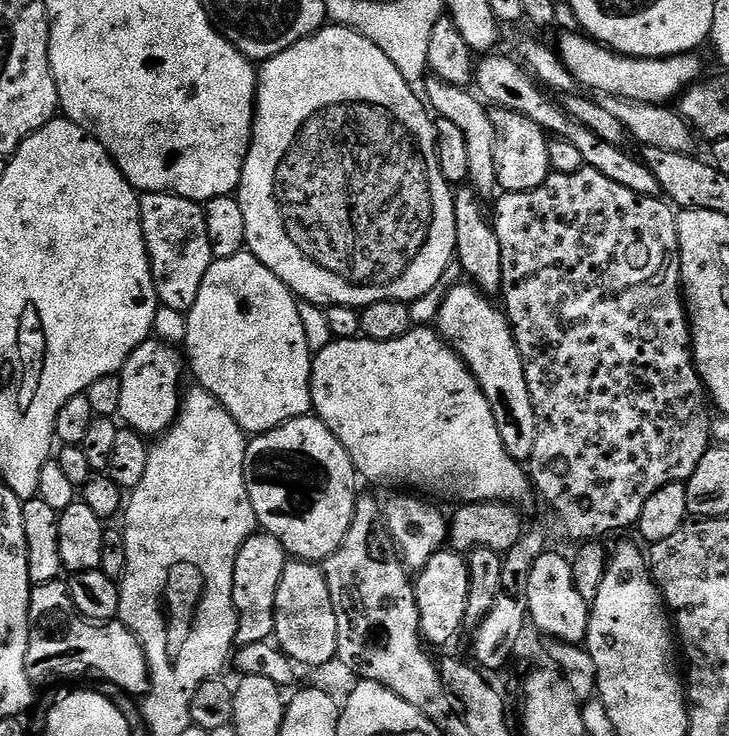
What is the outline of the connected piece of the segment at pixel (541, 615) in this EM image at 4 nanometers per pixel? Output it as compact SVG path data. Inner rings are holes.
M545 550L534 562L534 570L530 570L528 583L528 620L548 638L560 640L564 644L583 645L588 639L589 601L578 594L578 586L574 586L574 574L569 557L559 556L552 550Z

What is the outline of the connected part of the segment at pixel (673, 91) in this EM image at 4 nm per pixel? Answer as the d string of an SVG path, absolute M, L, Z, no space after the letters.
M579 31L576 32L568 32L561 38L558 55L565 70L575 78L581 89L593 88L604 96L617 96L639 104L668 106L701 79L700 71L703 70L704 64L699 60L699 55L683 52L681 56L659 58L626 56L596 43Z

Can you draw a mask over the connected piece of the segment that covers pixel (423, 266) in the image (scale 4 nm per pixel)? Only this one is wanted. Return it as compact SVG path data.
M325 26L320 31L315 32L314 35L307 36L305 40L299 40L294 46L282 50L282 54L272 56L269 60L265 60L259 65L256 77L256 120L252 124L252 141L244 159L244 169L242 170L242 178L240 179L238 189L238 199L242 206L242 214L246 217L246 248L251 255L257 256L301 301L308 301L319 306L350 306L357 310L370 306L374 302L382 302L383 300L411 302L422 298L422 294L430 294L430 290L441 287L446 270L453 264L456 255L454 188L453 185L448 183L447 178L445 178L438 166L438 158L436 157L436 126L433 117L430 115L425 101L421 99L418 92L418 97L416 97L416 92L412 88L415 87L413 87L409 80L402 78L402 74L398 74L398 66L394 66L394 62L390 62L390 58L386 58L386 54L382 54L382 50L378 50L378 46L374 46L374 42L370 42L365 36L358 34L354 29L343 26Z

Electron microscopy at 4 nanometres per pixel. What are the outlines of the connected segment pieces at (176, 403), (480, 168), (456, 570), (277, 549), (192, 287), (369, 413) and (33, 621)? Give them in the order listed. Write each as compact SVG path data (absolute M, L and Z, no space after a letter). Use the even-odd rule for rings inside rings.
M150 338L124 363L119 378L122 382L122 402L118 413L119 419L132 430L145 438L156 438L168 431L180 413L182 387L180 379L186 376L186 360L175 347Z
M435 78L429 79L424 86L423 95L426 97L431 111L439 119L454 122L454 126L458 126L458 130L462 130L470 166L467 183L481 198L495 197L498 192L498 170L494 170L494 126L490 122L490 111L486 107L485 101L479 95L471 96L468 88L459 88Z
M451 550L436 552L434 558L430 558L430 562L426 562L426 566L419 569L414 587L420 615L421 637L429 645L450 643L465 625L464 618L470 592L470 570L467 559L461 553Z
M257 530L238 550L238 558L234 562L234 606L238 618L236 644L250 646L262 644L273 639L276 630L276 595L278 582L282 582L282 570L286 570L289 555L268 532Z
M145 192L140 196L142 234L148 247L148 261L156 287L156 299L170 310L187 314L198 302L202 278L210 270L213 254L207 234L205 205L172 192Z
M416 326L402 338L390 342L363 338L333 339L332 343L312 357L312 406L318 419L333 432L338 442L342 442L342 446L350 454L352 465L363 479L365 476L376 484L405 484L408 487L405 489L415 490L420 494L431 494L433 497L441 496L444 500L456 500L455 502L460 504L473 504L483 500L517 502L516 500L527 498L528 488L530 492L529 473L522 470L521 465L508 455L506 446L502 446L502 434L498 434L498 422L494 422L494 410L490 410L490 402L486 402L486 394L482 394L474 374L464 365L464 359L452 349L451 344L447 344L441 338L435 327Z
M63 579L35 585L28 611L28 649L26 650L26 674L34 682L47 676L68 676L79 668L97 672L107 683L118 686L133 698L142 698L148 692L148 663L144 647L128 627L119 622L93 622L80 615L74 606L69 585Z

